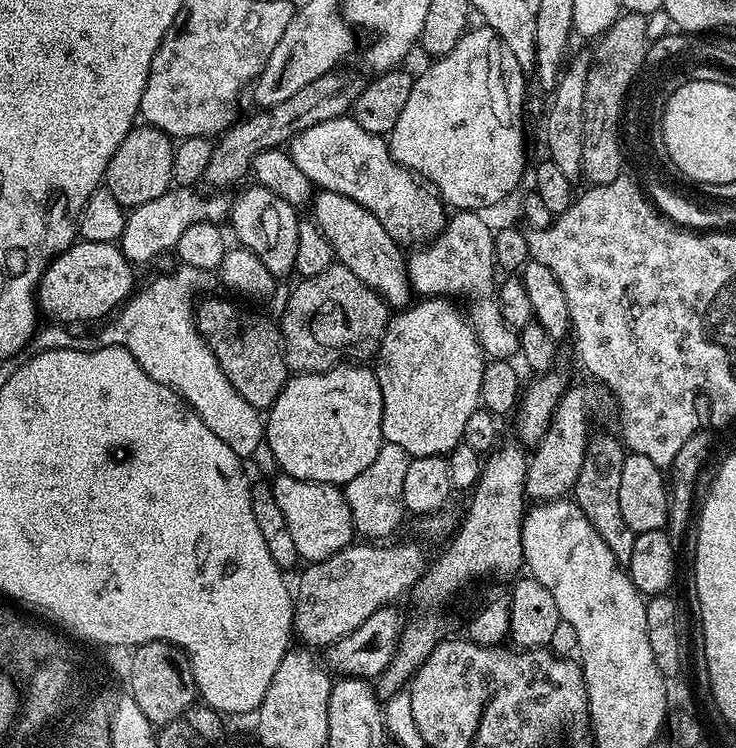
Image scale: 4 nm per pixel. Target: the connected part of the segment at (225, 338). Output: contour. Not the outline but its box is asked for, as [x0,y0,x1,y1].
[194,296,290,410]

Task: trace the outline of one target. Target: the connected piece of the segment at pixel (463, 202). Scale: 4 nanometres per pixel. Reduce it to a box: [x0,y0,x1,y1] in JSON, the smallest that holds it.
[387,27,526,210]

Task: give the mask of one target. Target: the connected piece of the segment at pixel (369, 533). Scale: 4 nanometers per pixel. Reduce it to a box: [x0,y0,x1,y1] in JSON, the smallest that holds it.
[342,442,410,542]

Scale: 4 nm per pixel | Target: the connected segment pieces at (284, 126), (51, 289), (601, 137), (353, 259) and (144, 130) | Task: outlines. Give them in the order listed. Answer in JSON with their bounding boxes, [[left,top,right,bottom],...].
[[206,70,358,190],[38,240,134,326],[582,12,650,186],[310,191,410,310],[102,126,174,210]]

